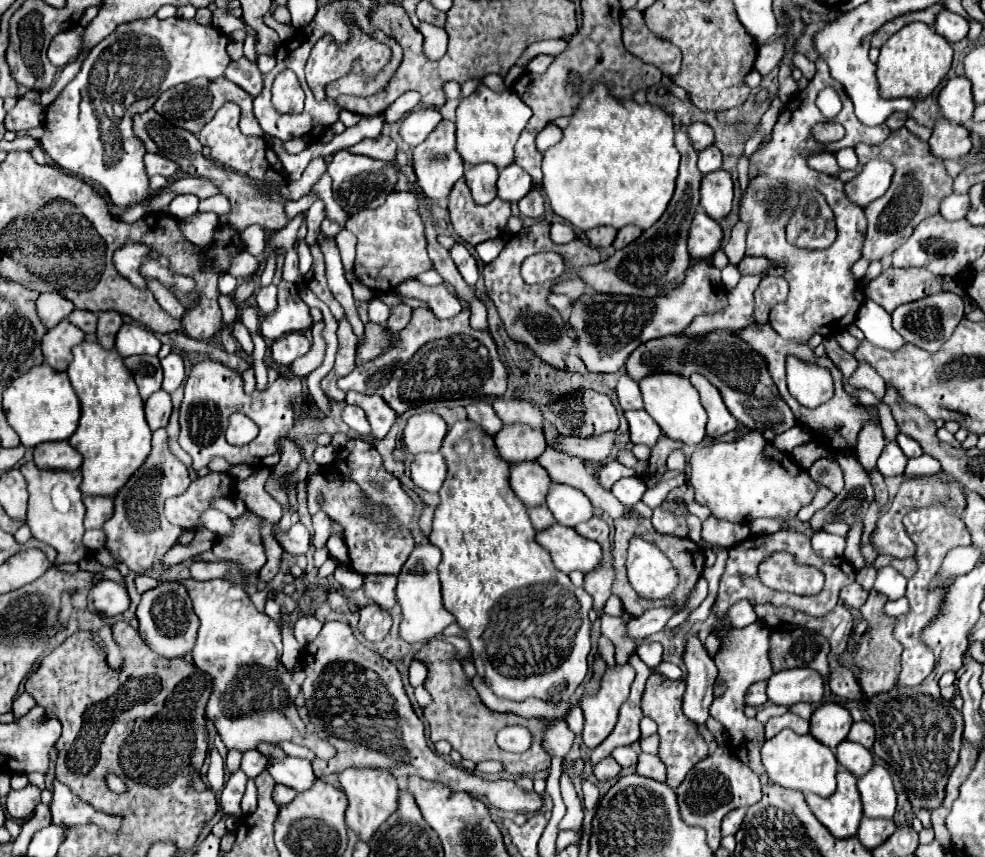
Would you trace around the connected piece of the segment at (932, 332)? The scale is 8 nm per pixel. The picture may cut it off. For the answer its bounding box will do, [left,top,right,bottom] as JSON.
[890,292,964,354]

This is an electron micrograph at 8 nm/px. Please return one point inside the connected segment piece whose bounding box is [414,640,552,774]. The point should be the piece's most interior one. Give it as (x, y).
(458, 716)

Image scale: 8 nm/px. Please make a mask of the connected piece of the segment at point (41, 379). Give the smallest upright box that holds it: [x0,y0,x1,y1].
[4,364,80,446]

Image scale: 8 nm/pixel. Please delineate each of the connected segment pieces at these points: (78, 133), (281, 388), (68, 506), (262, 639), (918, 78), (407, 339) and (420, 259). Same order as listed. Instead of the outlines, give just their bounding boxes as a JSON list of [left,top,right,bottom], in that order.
[[40,16,230,210],[180,322,324,470],[20,462,88,564],[184,578,336,760],[878,22,952,100],[338,308,508,414],[346,192,432,292]]

